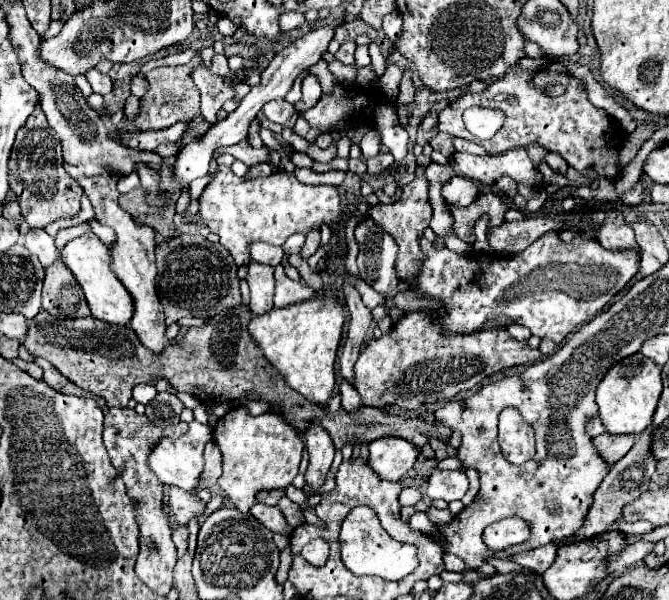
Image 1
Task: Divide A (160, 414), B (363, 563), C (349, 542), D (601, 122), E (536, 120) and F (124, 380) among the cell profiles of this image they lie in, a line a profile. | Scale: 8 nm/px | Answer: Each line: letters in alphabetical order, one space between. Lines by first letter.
A
B C
D E
F

